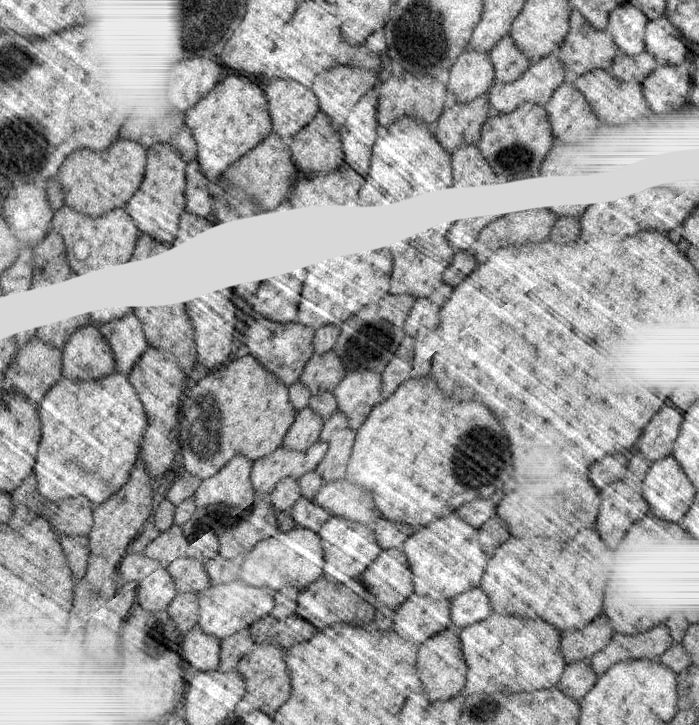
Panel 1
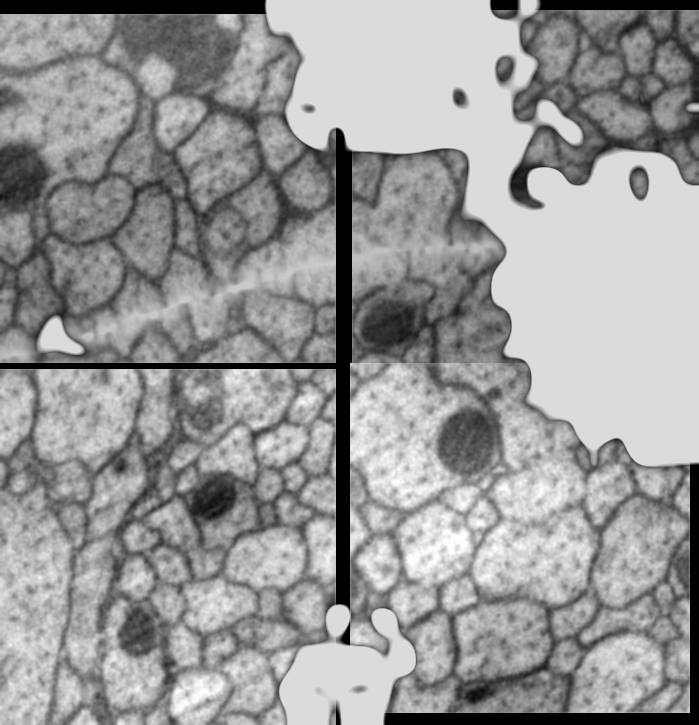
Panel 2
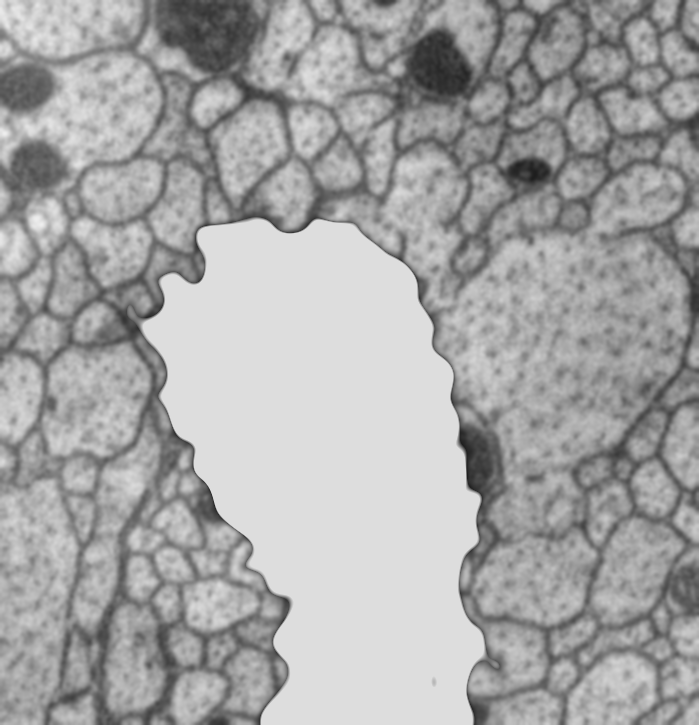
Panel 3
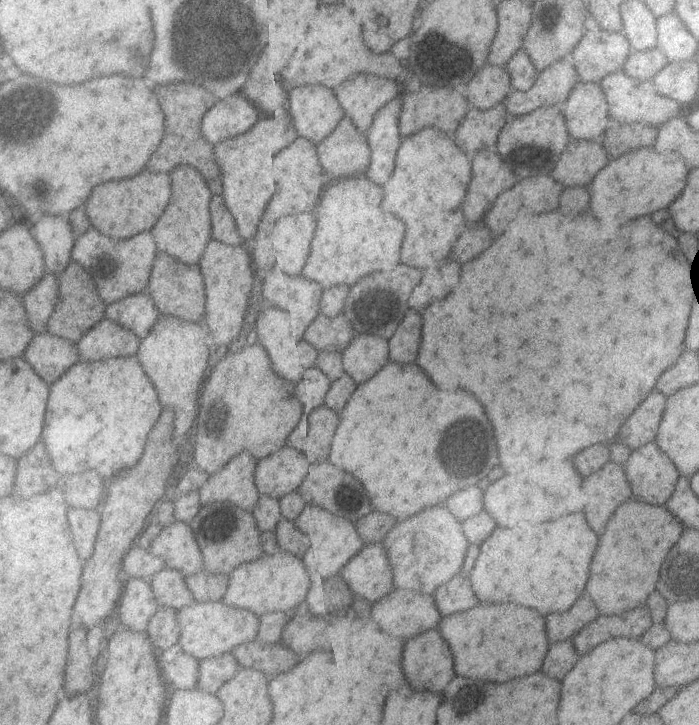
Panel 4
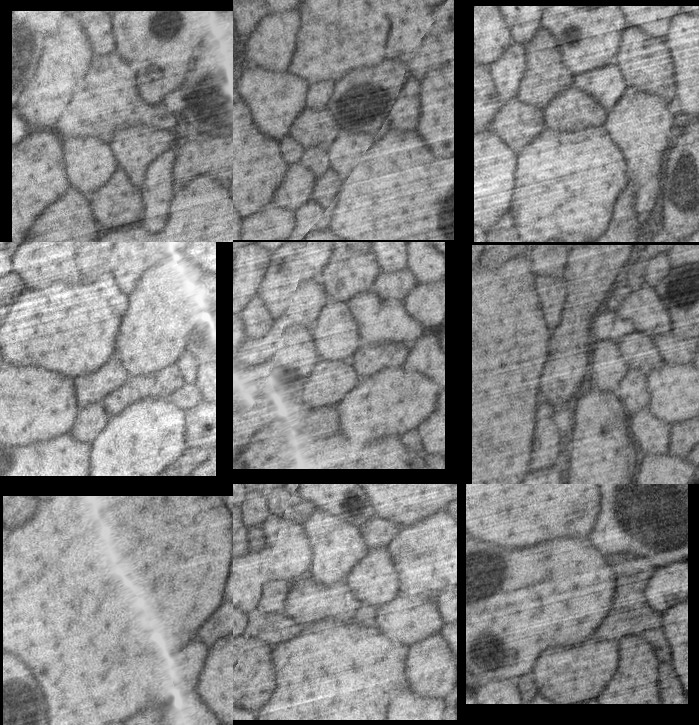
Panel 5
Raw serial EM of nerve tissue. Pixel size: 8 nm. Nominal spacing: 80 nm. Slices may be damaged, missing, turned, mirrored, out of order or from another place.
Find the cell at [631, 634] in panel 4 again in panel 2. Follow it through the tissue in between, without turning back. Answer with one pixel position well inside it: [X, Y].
[638, 616]

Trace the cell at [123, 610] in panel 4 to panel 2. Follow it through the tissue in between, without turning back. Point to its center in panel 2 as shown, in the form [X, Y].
[137, 578]

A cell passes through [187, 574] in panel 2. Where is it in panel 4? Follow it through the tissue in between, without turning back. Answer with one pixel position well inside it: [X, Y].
[170, 588]

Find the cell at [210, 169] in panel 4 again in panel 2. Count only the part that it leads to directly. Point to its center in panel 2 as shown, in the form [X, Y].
[140, 159]

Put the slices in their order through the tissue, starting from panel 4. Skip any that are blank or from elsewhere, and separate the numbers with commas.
4, 5, 3, 1, 2

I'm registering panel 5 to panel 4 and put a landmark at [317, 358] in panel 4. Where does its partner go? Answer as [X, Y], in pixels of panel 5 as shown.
[303, 156]

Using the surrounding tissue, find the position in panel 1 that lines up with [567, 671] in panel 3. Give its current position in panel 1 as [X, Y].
[581, 678]

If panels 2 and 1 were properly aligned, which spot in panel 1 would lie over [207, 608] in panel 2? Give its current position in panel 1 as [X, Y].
[225, 610]

